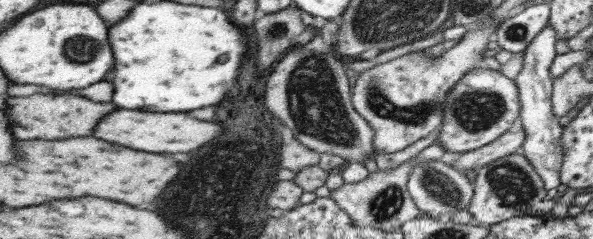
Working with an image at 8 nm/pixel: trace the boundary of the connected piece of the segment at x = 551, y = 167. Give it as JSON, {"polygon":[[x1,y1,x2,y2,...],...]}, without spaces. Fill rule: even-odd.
{"polygon":[[546,24,534,36,534,39,528,42,528,46,524,50,522,68,518,70,518,74,514,78,514,85,518,90,519,106,521,107,519,113,521,132,525,134,524,142,518,151,528,159,530,168,538,174,538,178,542,180,542,187,550,194,553,194,554,189,560,185,558,173,560,173,560,165,563,161,563,146,561,145,563,128,557,123,556,117,552,115,552,79,548,74,551,62,556,56,555,41,556,34,552,32,552,27]]}

